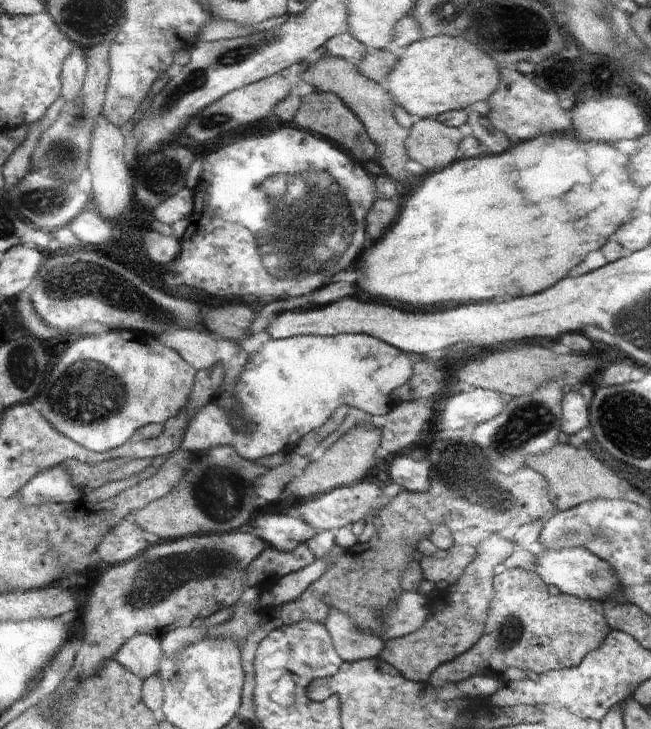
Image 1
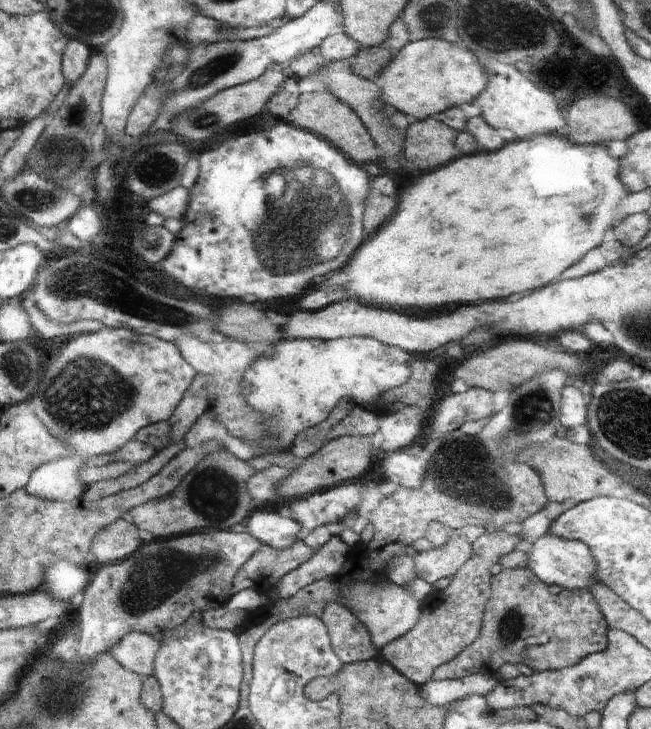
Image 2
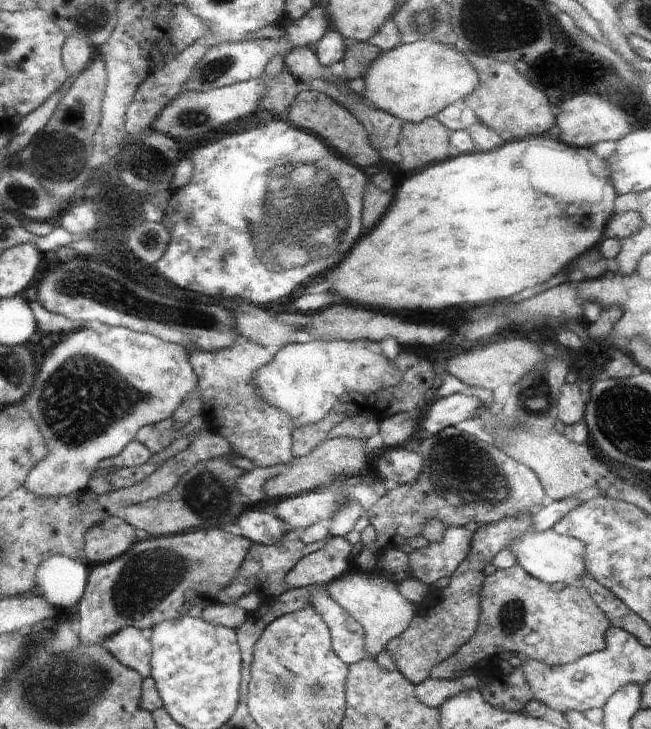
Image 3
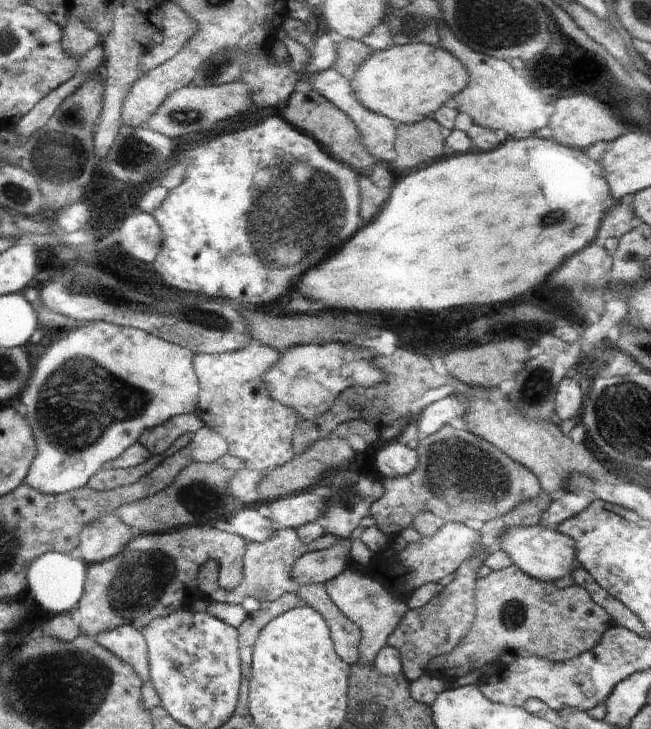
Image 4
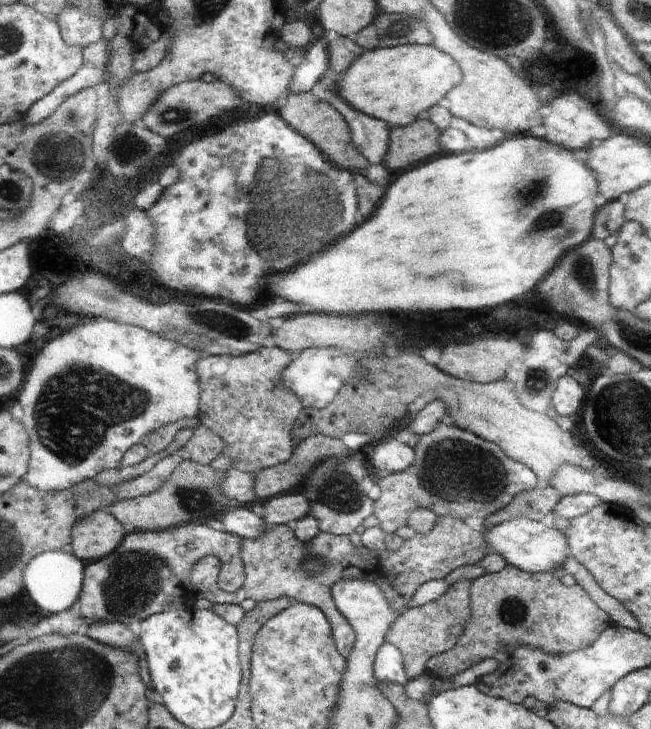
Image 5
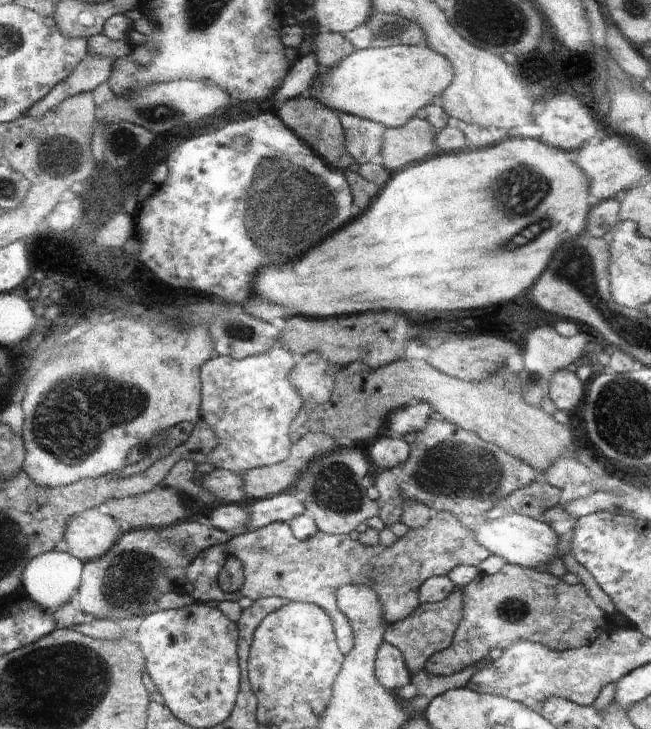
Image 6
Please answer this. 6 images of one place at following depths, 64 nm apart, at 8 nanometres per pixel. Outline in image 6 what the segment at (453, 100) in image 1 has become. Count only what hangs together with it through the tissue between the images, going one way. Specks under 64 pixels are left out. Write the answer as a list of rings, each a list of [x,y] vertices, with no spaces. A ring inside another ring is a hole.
[[[390,46],[390,48],[356,49],[342,58],[338,66],[320,67],[320,80],[312,87],[311,98],[331,107],[340,115],[368,118],[384,126],[404,126],[422,106],[440,94],[452,80],[452,66],[436,52],[424,46]]]

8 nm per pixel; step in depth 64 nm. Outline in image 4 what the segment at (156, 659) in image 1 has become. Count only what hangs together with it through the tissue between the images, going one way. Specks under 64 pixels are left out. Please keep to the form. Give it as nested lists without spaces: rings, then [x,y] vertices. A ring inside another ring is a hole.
[[[132,625],[119,626],[118,629],[98,634],[95,641],[111,650],[112,654],[119,655],[124,662],[135,667],[136,671],[140,670],[140,678],[144,678],[144,682],[150,680],[150,661],[146,660],[149,648],[143,630],[139,631]]]

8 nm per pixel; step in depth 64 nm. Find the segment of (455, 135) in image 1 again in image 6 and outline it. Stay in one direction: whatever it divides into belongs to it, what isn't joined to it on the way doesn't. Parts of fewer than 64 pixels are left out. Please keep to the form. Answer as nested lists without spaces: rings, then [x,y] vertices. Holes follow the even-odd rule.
[[[412,118],[408,126],[390,128],[384,132],[381,155],[383,166],[389,172],[402,170],[406,164],[434,154],[440,154],[440,148],[434,144],[434,134],[426,120]]]

